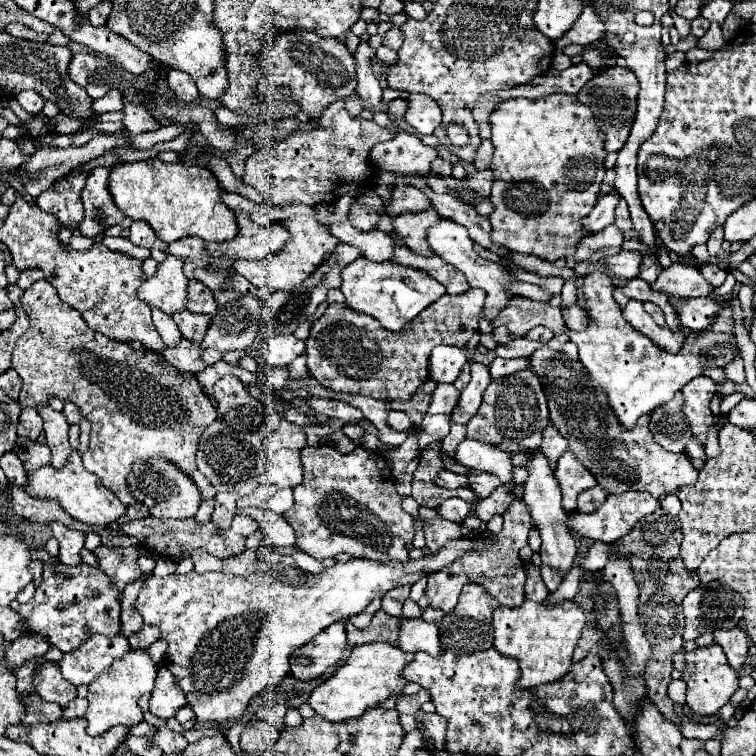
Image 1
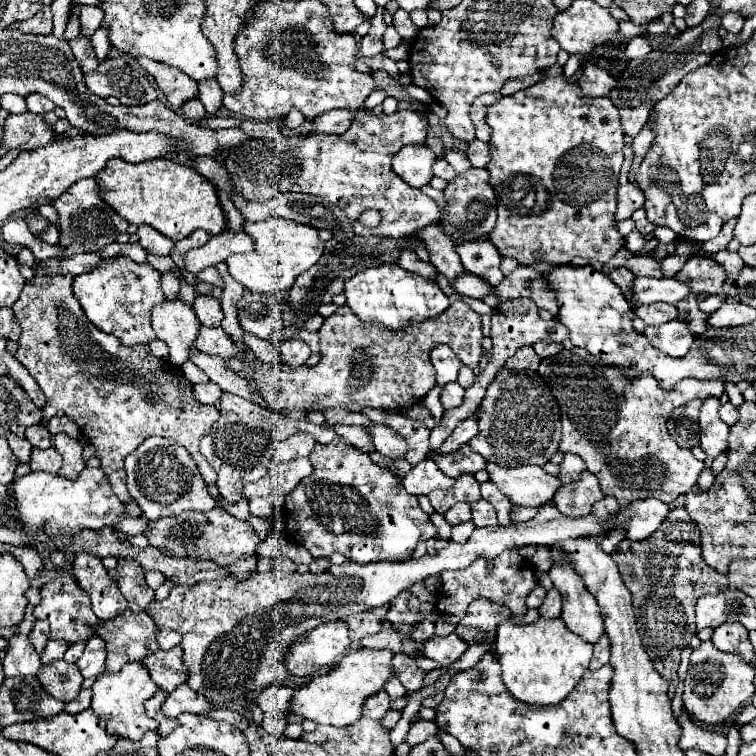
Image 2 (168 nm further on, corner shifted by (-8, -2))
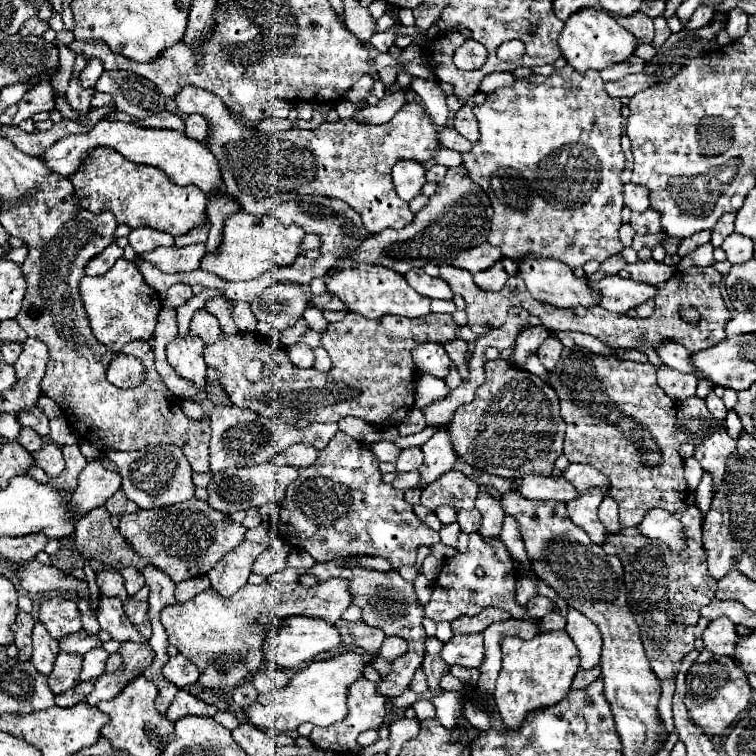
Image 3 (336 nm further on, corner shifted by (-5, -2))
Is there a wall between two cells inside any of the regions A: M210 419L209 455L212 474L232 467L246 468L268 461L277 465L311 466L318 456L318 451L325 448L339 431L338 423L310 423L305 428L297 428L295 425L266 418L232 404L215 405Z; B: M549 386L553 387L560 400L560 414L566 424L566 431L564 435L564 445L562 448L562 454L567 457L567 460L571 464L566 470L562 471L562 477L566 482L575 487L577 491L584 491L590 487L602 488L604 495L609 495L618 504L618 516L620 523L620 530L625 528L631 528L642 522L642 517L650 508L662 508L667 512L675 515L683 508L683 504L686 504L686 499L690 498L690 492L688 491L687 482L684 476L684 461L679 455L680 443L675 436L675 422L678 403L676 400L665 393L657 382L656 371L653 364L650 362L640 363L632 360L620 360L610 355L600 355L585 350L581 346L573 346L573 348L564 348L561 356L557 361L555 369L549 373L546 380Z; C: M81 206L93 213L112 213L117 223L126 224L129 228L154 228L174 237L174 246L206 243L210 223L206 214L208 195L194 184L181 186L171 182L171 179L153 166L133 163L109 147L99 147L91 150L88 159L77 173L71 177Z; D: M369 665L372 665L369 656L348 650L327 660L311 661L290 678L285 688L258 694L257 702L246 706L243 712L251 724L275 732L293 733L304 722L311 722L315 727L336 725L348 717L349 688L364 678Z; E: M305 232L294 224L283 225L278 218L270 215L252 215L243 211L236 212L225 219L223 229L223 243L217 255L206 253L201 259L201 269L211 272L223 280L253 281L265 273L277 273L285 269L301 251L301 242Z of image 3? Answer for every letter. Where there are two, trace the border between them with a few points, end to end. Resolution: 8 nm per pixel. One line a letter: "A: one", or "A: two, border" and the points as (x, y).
A: two, border (318, 450), (307, 442), (292, 443), (279, 451), (272, 460)
B: two, border (571, 463), (589, 463), (593, 465), (607, 478), (608, 494)
C: two, border (207, 222), (192, 227), (181, 235), (174, 237)
D: one
E: one

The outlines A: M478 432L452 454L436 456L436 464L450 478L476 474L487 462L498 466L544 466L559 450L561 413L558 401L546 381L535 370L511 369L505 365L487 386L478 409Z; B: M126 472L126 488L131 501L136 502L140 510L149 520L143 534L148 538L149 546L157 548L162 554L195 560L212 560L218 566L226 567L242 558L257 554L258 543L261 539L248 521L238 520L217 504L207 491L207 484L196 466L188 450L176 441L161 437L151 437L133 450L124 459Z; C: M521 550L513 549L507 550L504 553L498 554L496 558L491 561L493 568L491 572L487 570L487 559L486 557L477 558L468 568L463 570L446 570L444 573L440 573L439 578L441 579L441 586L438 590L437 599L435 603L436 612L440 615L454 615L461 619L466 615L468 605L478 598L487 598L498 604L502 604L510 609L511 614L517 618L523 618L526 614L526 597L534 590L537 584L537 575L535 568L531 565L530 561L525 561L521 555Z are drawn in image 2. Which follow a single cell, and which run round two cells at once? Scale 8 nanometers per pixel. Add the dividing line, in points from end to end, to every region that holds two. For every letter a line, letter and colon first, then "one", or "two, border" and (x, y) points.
A: two, border (467, 442), (474, 451), (487, 461)
B: two, border (216, 507), (206, 511), (186, 510), (175, 515), (159, 517), (149, 521)
C: one

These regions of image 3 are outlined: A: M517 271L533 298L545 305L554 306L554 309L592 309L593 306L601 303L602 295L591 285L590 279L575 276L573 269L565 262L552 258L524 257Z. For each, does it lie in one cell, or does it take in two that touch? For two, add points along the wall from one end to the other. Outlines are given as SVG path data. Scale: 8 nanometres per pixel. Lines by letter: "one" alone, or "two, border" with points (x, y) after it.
A: one

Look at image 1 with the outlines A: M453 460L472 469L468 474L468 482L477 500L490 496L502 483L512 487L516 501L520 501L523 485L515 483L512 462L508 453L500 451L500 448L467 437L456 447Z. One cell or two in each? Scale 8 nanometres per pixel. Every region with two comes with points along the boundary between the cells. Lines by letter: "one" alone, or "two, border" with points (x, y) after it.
A: two, border (472, 470), (491, 472), (501, 482)

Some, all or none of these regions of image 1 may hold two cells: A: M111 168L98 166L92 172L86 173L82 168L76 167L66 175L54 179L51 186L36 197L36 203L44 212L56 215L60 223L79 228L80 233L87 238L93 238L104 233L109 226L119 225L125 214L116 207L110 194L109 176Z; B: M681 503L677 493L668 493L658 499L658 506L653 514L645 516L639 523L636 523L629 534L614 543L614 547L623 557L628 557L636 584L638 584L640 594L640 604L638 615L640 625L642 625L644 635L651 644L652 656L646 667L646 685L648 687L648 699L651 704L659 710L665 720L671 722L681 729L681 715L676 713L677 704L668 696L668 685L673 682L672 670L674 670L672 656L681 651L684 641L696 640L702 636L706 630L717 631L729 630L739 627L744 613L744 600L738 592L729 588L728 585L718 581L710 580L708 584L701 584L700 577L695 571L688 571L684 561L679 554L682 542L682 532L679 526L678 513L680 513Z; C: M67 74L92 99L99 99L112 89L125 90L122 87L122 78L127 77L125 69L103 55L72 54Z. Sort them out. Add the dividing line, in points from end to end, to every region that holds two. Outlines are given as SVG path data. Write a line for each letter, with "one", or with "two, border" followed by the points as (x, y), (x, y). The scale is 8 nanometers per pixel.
A: two, border (87, 174), (80, 192), (80, 202), (83, 205), (84, 214), (79, 227)
B: two, border (701, 584), (693, 589), (682, 600), (680, 605), (684, 621), (681, 637), (684, 640)
C: one

